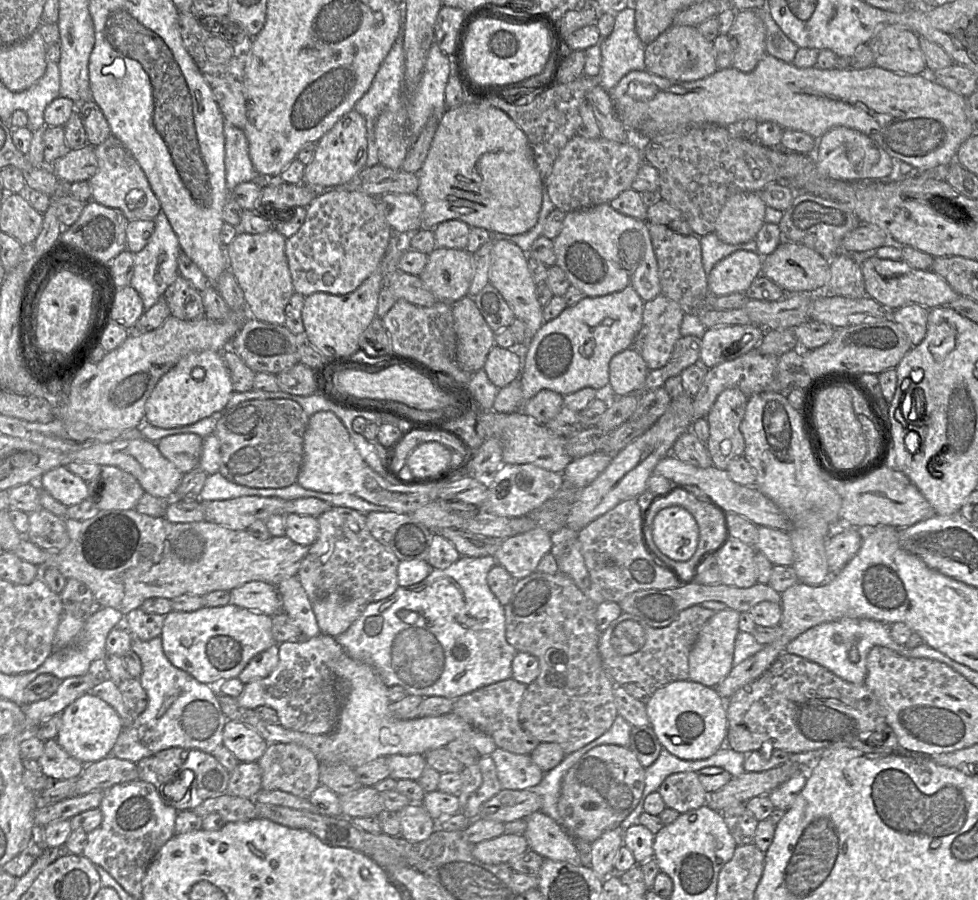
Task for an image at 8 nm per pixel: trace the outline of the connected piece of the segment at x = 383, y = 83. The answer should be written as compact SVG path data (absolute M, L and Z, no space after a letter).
M402 2L402 29L382 62L367 92L357 101L355 108L365 119L367 131L366 167L379 164L378 148L374 135L377 117L387 106L391 98L400 95L403 89L405 56L404 17Z

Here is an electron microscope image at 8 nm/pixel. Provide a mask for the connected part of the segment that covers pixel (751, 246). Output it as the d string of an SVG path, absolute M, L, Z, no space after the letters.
M709 233L699 237L699 240L702 265L707 276L719 261L738 250L757 252L755 239L747 243L732 245L722 242L715 233Z

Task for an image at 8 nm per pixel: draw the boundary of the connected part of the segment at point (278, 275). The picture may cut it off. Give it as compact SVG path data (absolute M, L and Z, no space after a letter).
M273 226L261 234L239 232L225 248L228 268L244 293L247 317L274 325L285 324L285 308L295 293L285 254L286 239Z

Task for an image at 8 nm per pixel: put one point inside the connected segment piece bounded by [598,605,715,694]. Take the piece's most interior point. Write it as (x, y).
(632, 651)

